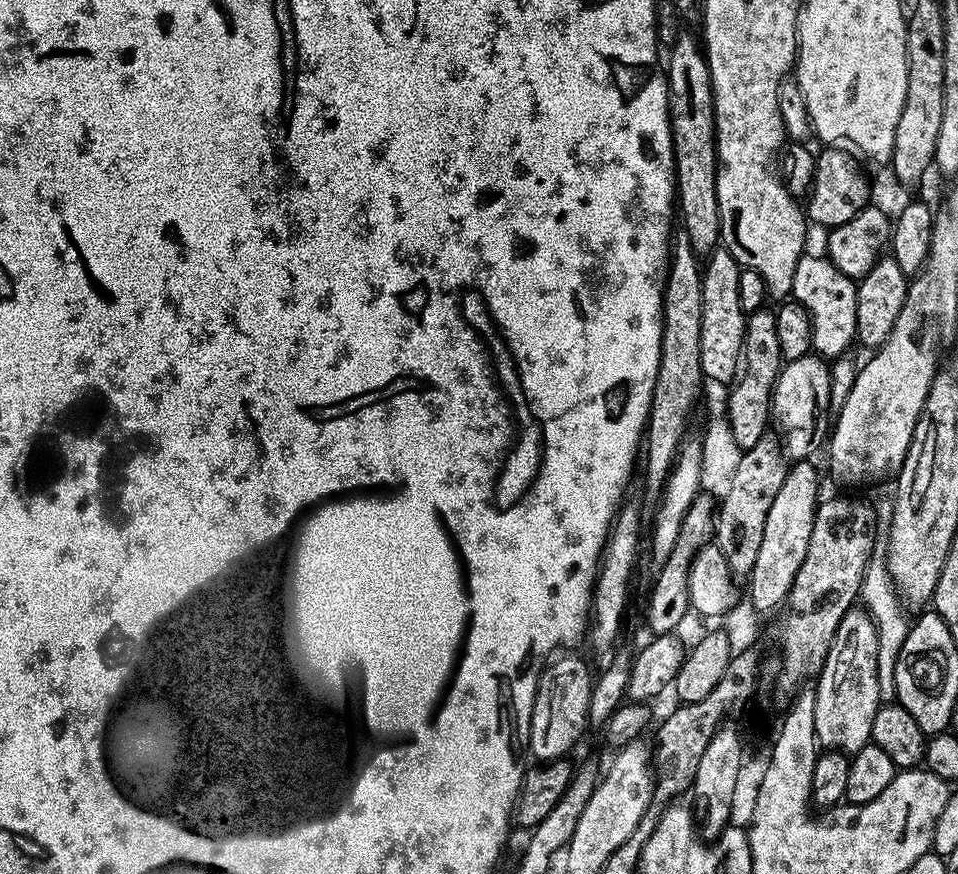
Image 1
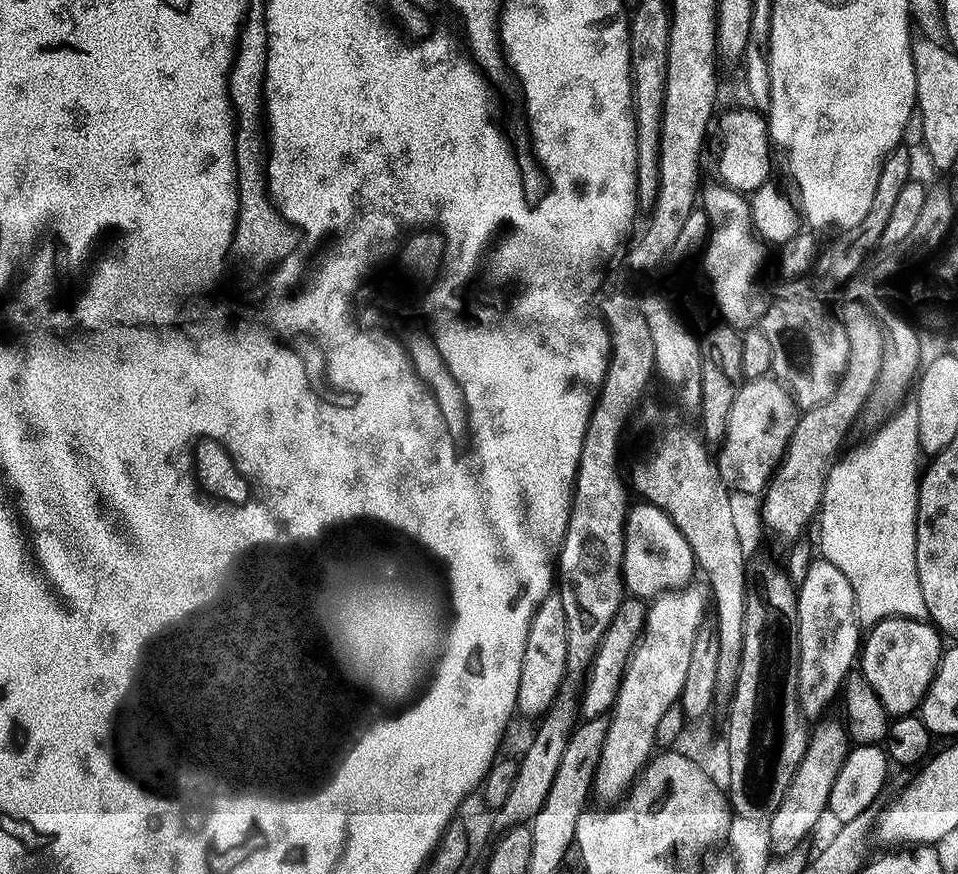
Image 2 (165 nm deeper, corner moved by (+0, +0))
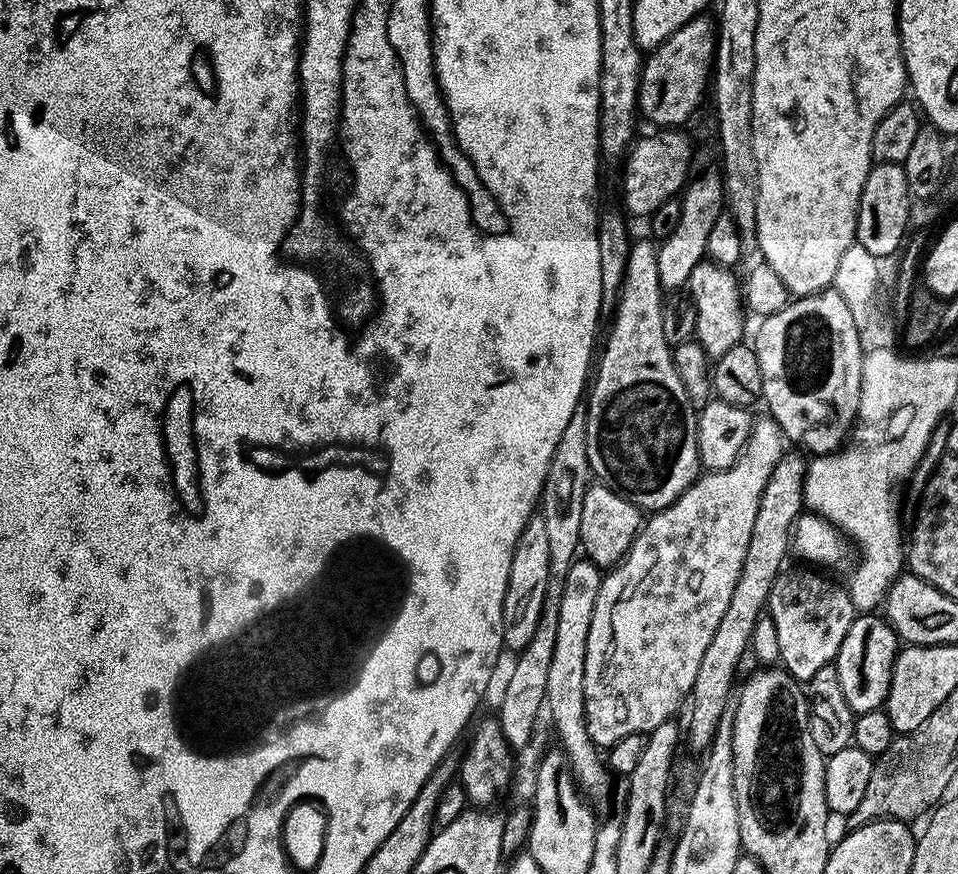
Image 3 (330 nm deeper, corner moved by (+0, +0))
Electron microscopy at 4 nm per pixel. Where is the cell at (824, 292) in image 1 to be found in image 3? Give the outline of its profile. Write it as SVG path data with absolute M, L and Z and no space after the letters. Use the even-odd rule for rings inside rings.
M833 286L809 296L793 299L778 314L770 314L759 321L760 333L754 339L758 364L762 366L762 397L768 403L771 419L779 425L781 433L801 449L809 448L812 454L835 452L849 439L856 422L862 366L866 355L861 347L858 328L846 299Z

